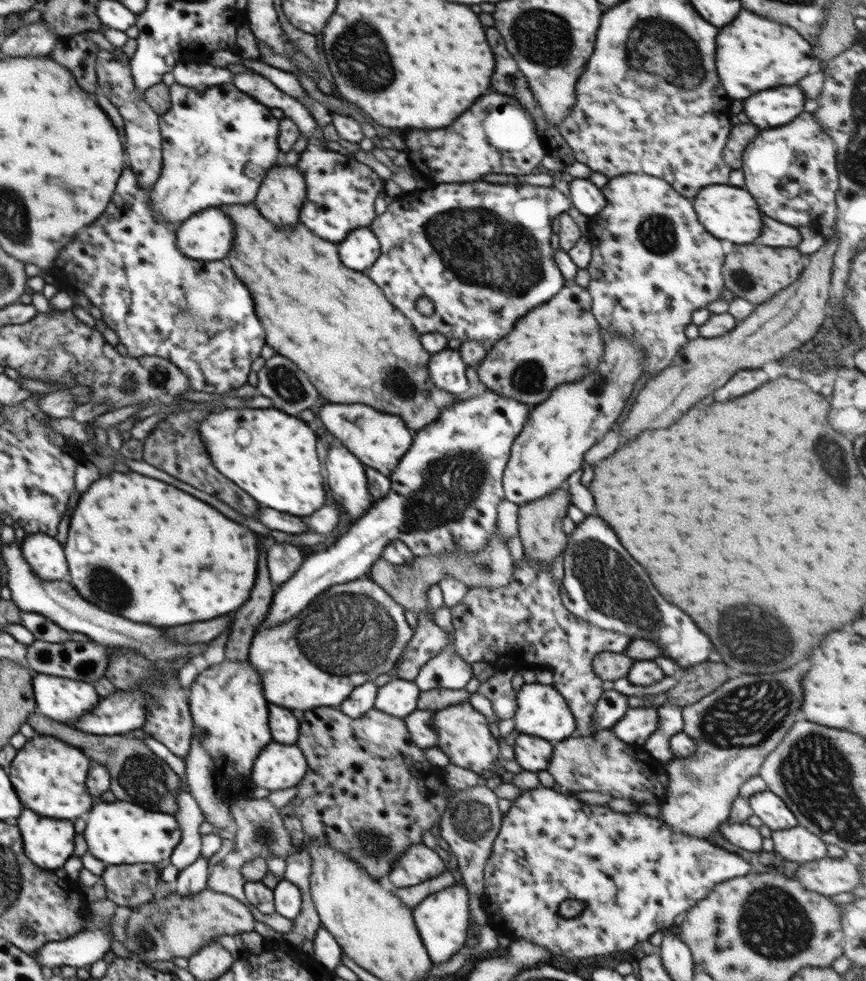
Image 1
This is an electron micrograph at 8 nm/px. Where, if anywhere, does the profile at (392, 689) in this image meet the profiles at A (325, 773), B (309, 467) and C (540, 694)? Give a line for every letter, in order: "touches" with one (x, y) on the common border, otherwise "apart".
A: touches (388, 713)
B: apart
C: apart

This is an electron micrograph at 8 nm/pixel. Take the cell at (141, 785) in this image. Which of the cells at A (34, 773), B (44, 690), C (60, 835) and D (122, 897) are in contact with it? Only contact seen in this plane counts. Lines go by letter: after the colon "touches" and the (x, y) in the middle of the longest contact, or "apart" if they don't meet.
A: touches (68, 743)
B: touches (54, 720)
C: apart
D: apart

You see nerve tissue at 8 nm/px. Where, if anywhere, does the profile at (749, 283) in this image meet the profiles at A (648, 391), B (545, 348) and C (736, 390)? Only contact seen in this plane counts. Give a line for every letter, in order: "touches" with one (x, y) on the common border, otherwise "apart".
A: touches (787, 285)
B: apart
C: apart

